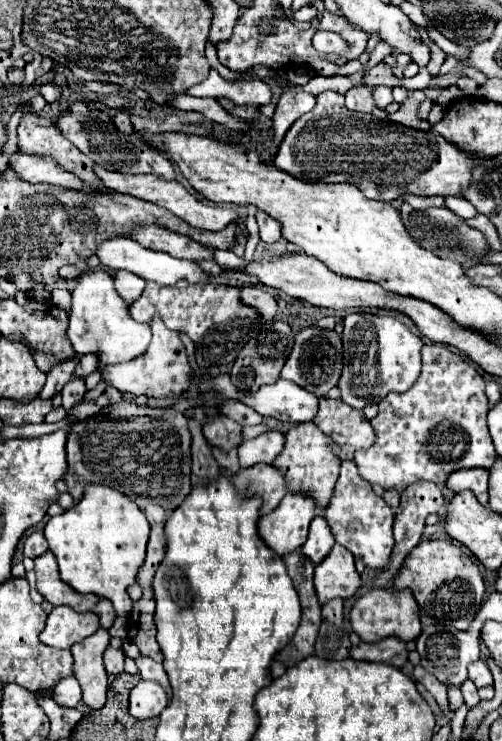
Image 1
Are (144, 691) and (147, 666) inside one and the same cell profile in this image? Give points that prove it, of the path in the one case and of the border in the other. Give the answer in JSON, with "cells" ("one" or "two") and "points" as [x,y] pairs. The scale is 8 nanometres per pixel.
{"cells":"two","points":[[142,679],[150,680],[153,682],[157,682],[157,684],[160,684],[162,688],[166,690],[170,701]]}

